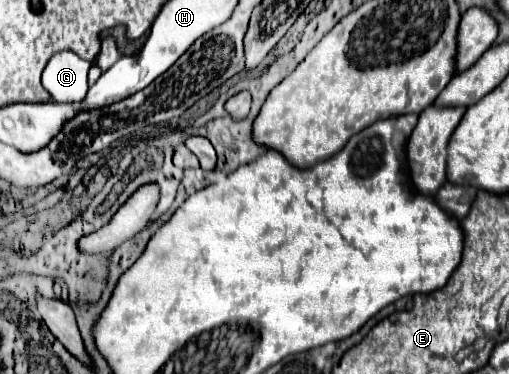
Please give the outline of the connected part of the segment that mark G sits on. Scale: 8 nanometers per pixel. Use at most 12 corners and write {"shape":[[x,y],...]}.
{"shape":[[58,52],[42,72],[56,102],[78,102],[94,62]]}

